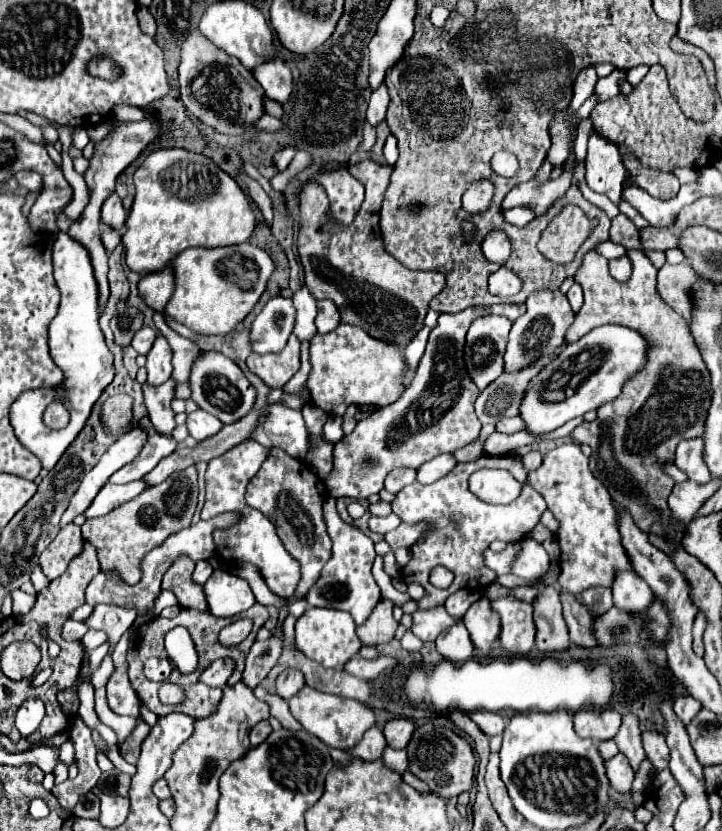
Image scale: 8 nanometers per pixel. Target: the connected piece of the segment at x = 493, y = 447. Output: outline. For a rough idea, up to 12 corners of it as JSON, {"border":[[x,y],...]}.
{"border":[[494,432],[484,442],[490,456],[504,456],[514,448],[540,440],[528,432]]}

